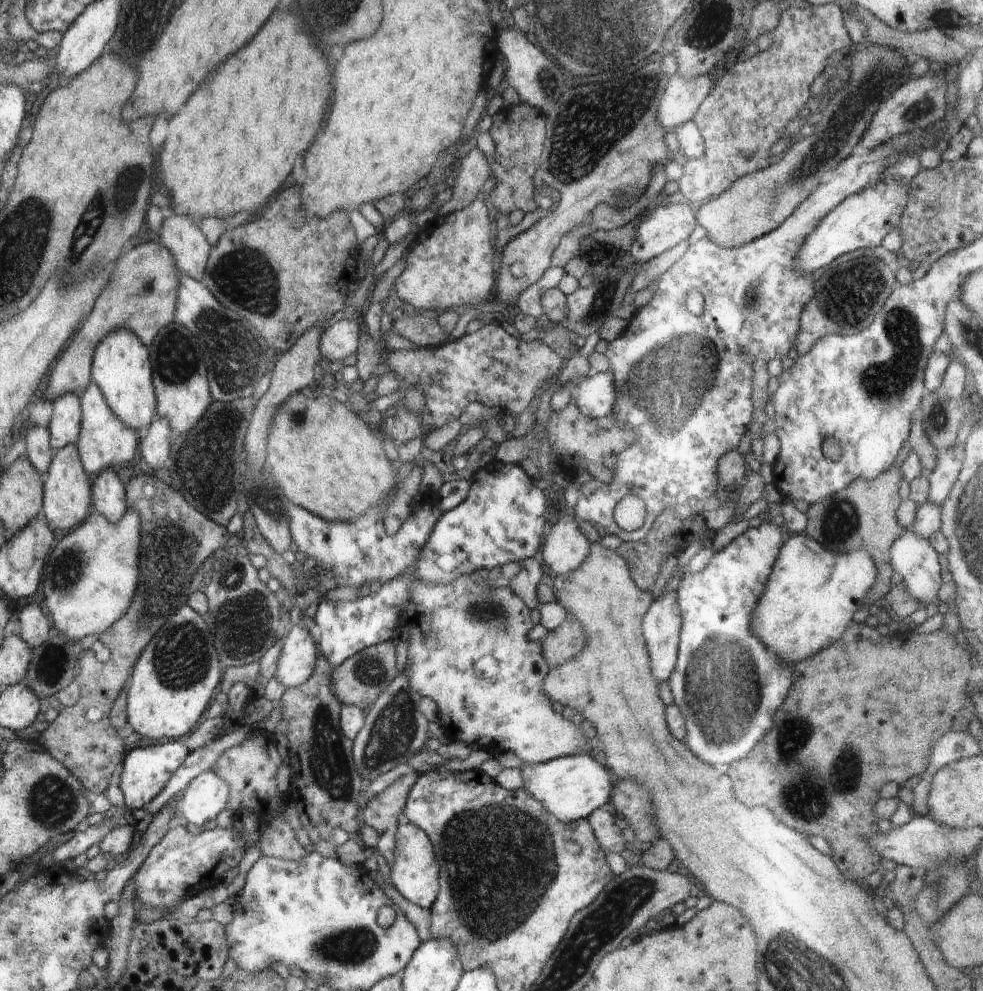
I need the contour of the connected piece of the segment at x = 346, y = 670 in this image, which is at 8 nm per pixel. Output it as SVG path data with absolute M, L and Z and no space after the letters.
M390 640L381 645L366 647L347 658L338 668L333 669L330 676L341 704L354 705L364 710L385 692L398 673L394 644Z

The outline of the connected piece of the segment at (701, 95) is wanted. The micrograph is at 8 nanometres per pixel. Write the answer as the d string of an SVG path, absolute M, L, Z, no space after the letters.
M677 72L668 78L664 94L658 103L656 123L666 131L674 131L686 121L692 121L702 101L715 85L710 73L690 78Z

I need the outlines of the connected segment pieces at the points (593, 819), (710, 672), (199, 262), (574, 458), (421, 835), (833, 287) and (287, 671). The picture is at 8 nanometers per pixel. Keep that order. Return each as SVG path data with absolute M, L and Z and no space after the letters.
M597 808L589 814L586 820L591 824L598 844L605 852L620 853L625 850L623 830L616 824L616 817L602 808Z
M772 523L748 528L728 546L715 552L704 570L694 574L682 573L679 588L675 591L681 610L681 629L677 661L668 680L673 702L684 717L686 746L702 762L720 770L720 774L727 774L726 770L733 762L745 757L772 728L776 711L788 696L792 684L792 668L782 666L750 628L782 544L780 529Z
M170 216L158 228L160 243L172 254L180 272L202 281L211 249L190 216Z
M574 397L563 408L553 410L548 420L537 425L524 436L510 438L499 444L496 460L514 464L520 464L528 457L532 444L539 443L539 440L546 438L556 456L558 481L574 481L579 470L588 471L593 477L603 483L610 484L615 472L617 455L628 449L636 440L636 433L633 433L627 425L614 414L607 417L590 418L584 416L577 407Z
M412 823L401 824L395 834L395 860L391 866L391 884L414 904L430 910L436 897L438 897L439 866L436 862L433 844L424 830Z
M858 249L854 256L854 280L846 280L846 262L828 268L814 286L814 296L802 309L799 318L799 331L796 350L805 355L814 343L829 334L848 336L870 326L886 298L899 286L894 272L880 262L873 249Z
M302 623L292 626L288 636L282 640L281 653L279 661L277 662L277 669L275 670L274 677L284 684L284 686L287 686L288 689L290 687L300 686L314 674L320 652L319 643L314 641L314 637L312 637L312 634L306 626Z

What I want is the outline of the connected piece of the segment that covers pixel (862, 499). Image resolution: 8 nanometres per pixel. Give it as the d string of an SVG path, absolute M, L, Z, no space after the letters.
M893 465L875 479L855 478L844 490L812 503L805 514L805 532L828 550L847 553L864 549L870 554L877 568L877 579L865 599L868 605L883 598L893 586L890 578L894 570L889 550L903 533L902 526L896 519L896 510L903 504L898 494L902 478L901 468Z

